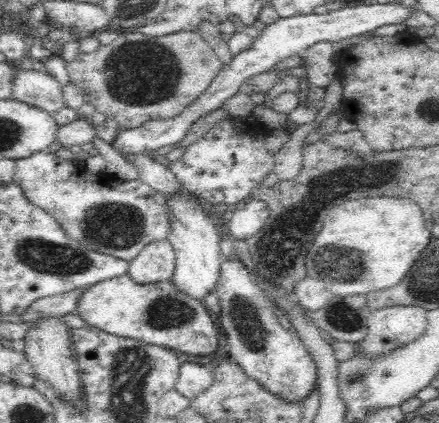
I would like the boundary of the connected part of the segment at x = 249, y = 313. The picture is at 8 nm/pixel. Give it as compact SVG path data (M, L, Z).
M233 255L223 260L220 266L220 276L216 280L215 290L221 308L220 326L226 331L226 338L230 346L231 360L236 362L247 376L256 380L265 390L280 395L287 402L298 402L303 404L305 398L318 386L318 368L299 340L295 331L290 331L280 324L278 317L274 314L274 306L269 298L263 294L262 289L252 280L249 270L243 262Z

